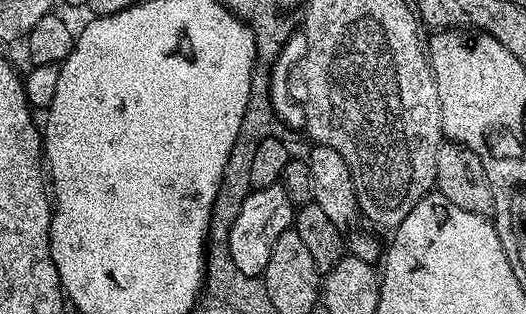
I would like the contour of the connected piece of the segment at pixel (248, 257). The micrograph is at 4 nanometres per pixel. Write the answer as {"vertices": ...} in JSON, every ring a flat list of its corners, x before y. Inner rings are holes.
{"vertices":[[282,183,254,189,241,202,241,214,237,214,237,222,233,222,229,234,229,254,241,274,253,277,263,274,265,266,269,266,269,254,273,254,273,242,292,227,296,209]]}

